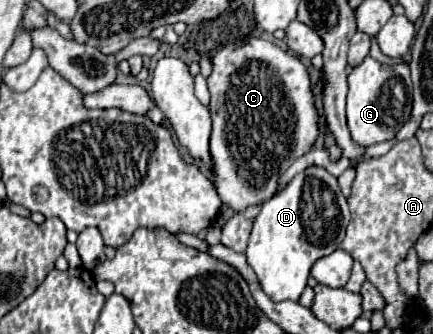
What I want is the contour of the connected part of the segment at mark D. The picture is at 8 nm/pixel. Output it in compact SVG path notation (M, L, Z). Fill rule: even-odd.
M310 167L298 173L282 191L262 205L250 233L246 259L262 291L272 301L298 301L306 289L312 265L338 249L350 223L350 209L338 179L326 169Z

